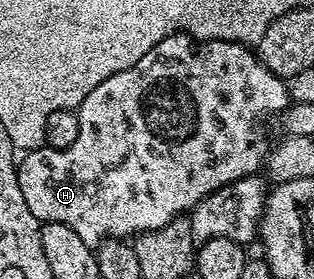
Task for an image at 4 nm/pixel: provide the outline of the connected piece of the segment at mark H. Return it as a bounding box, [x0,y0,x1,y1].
[18,33,289,249]

